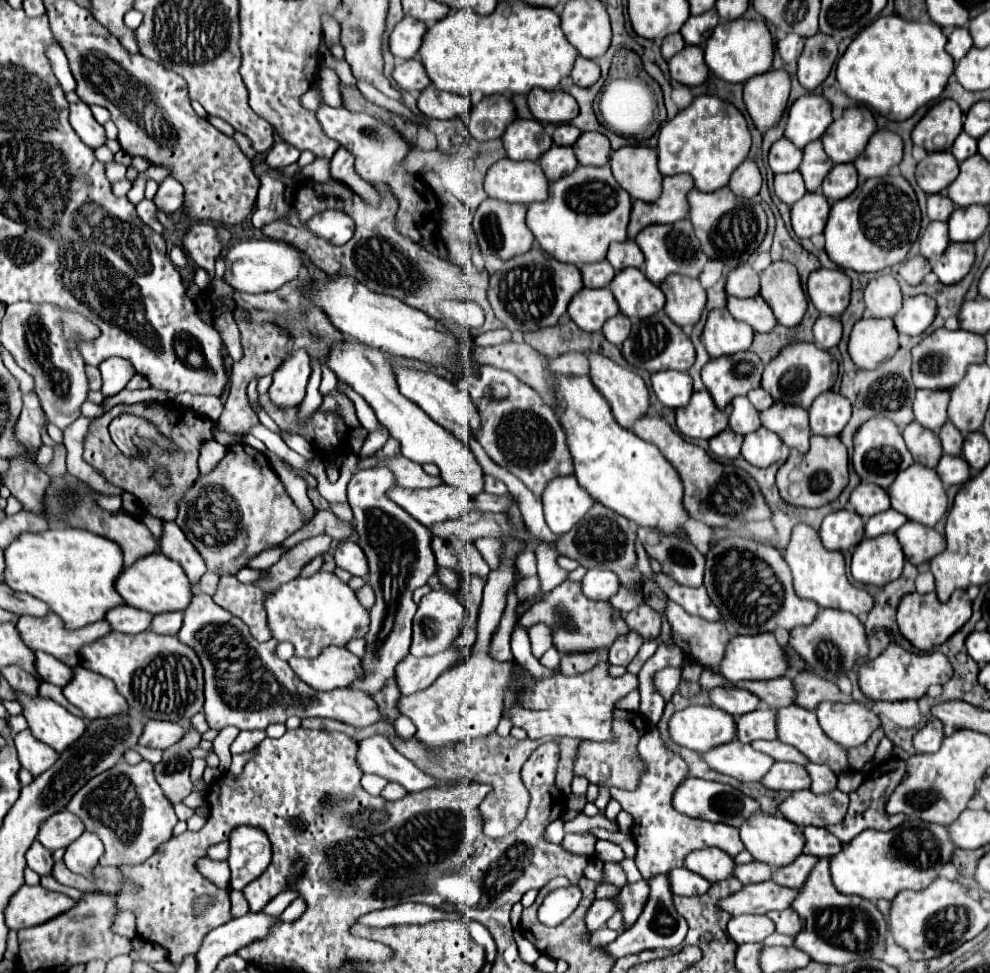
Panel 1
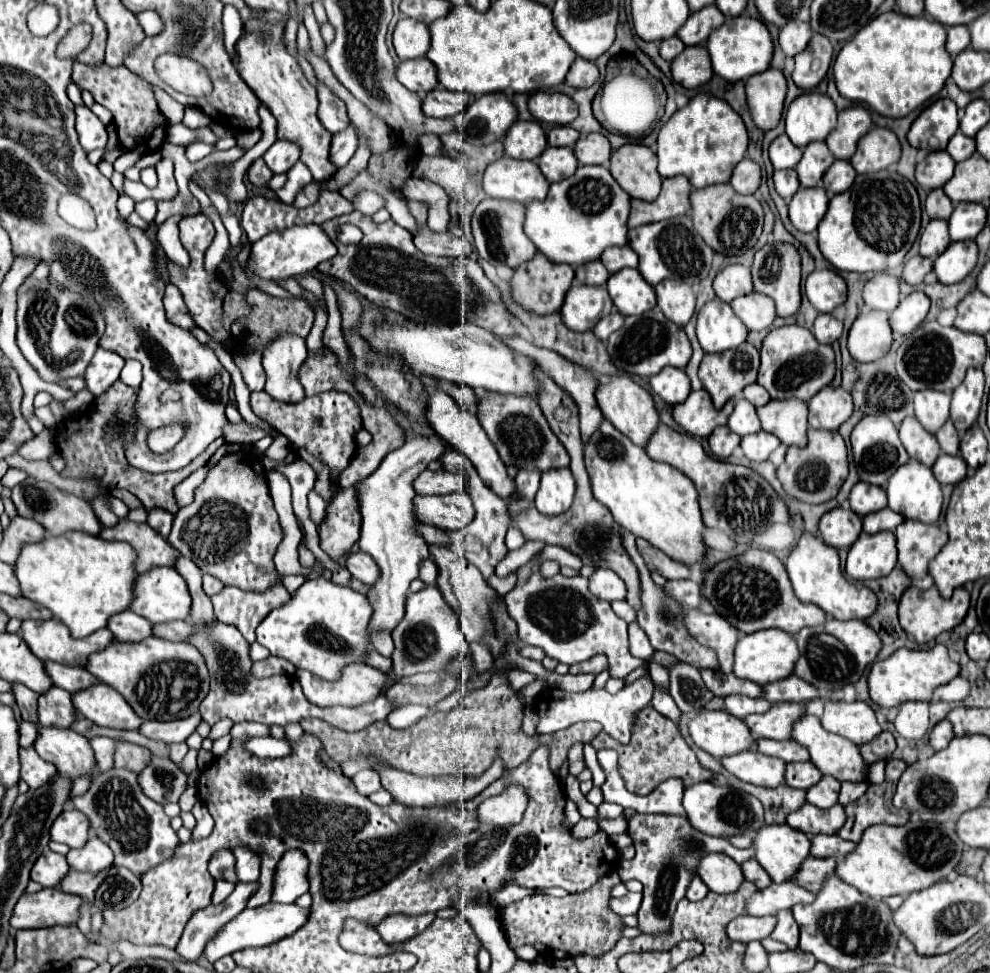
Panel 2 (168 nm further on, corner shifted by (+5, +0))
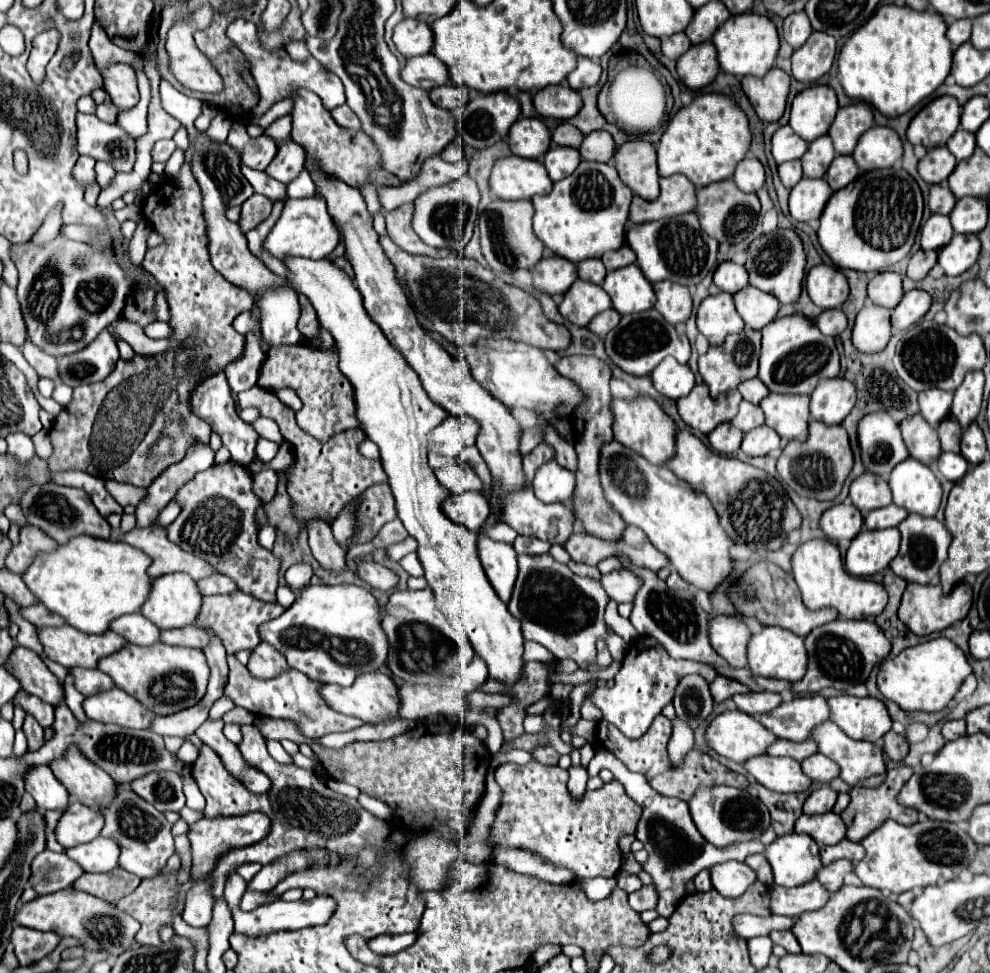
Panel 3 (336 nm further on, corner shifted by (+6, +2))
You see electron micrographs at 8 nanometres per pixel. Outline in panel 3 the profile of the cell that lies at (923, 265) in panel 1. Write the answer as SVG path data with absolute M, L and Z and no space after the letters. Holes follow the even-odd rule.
M918 250L912 258L910 258L910 264L908 264L908 272L906 276L912 278L912 280L924 280L930 272L930 268L936 264L936 252L932 250Z

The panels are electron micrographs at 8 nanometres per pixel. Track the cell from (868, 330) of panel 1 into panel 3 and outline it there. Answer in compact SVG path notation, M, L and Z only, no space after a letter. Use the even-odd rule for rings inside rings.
M866 304L858 316L852 330L852 344L864 352L882 352L890 340L890 310L874 304Z

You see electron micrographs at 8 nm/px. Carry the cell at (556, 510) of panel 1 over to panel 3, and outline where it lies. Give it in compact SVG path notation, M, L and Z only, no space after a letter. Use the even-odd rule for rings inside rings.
M556 460L542 464L536 472L534 482L532 482L536 498L542 500L544 504L568 502L574 494L574 486L576 486L574 474L566 468L562 468L560 464L556 464Z

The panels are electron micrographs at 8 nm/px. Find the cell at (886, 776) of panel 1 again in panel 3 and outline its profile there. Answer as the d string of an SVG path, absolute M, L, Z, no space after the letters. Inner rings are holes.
M900 764L900 766L896 766L896 768L890 768L890 770L886 770L886 780L880 784L880 786L876 786L876 788L860 788L860 786L856 786L856 788L852 788L852 792L850 792L850 806L842 812L842 820L844 820L844 824L846 824L846 828L848 828L848 832L846 832L846 838L848 840L856 840L856 842L860 842L860 840L864 840L872 830L876 830L876 826L880 826L884 820L888 820L888 818L892 818L892 820L896 820L896 822L900 822L900 824L914 824L914 822L918 822L918 812L916 810L912 810L912 808L906 808L906 806L900 806L898 802L896 802L896 792L900 792L900 788L904 786L904 782L908 780L912 776L912 768L908 768L908 766L904 766L904 764Z

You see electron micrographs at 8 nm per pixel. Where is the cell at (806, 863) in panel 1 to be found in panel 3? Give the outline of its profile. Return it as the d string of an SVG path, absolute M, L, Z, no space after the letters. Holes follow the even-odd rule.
M836 860L828 866L822 866L816 872L816 880L828 890L828 892L836 892L836 888L840 888L844 876L852 872L852 862L850 860Z

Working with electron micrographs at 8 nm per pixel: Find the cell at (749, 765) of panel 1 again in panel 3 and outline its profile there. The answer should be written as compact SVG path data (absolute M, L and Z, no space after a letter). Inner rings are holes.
M760 754L746 760L744 768L762 786L776 792L804 792L812 784L808 776L804 776L800 762L792 758L776 758Z

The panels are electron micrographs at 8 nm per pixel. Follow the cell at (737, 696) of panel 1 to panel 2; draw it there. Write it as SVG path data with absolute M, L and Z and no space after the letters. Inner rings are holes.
M727 696L725 698L725 710L741 720L749 714L761 714L769 708L771 708L771 702L767 702L765 698L749 698L749 696Z

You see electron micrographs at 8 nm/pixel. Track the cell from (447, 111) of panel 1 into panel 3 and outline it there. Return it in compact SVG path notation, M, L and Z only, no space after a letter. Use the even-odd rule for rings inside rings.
M446 84L446 86L438 86L434 90L430 90L430 100L444 110L454 110L460 106L468 104L468 88L460 86L456 88L454 84Z

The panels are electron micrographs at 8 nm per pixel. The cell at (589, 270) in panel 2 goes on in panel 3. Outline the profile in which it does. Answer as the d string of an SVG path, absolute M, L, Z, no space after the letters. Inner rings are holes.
M582 260L578 264L578 278L586 280L586 282L594 282L594 284L602 284L602 280L606 278L608 270L602 264L602 260Z

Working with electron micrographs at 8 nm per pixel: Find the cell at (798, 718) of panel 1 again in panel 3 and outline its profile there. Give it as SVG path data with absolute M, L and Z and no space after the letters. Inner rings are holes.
M822 722L812 730L812 740L818 744L818 752L828 756L830 760L834 760L840 766L840 778L850 786L866 786L874 788L876 784L882 784L884 776L886 776L886 766L884 766L884 756L882 756L882 748L872 744L872 742L858 742L848 738L844 732L840 732L840 728L836 728L836 724Z

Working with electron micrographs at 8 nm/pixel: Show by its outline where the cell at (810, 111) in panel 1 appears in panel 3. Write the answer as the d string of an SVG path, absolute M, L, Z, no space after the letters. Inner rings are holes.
M810 86L792 100L790 126L802 140L814 142L828 134L836 110L838 102L830 86Z

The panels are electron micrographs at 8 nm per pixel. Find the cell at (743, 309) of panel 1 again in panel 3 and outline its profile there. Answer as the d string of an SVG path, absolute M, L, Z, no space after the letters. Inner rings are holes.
M754 286L736 292L734 302L742 320L756 330L762 330L766 324L770 324L776 318L776 312L780 308L776 296L768 292L760 292Z

